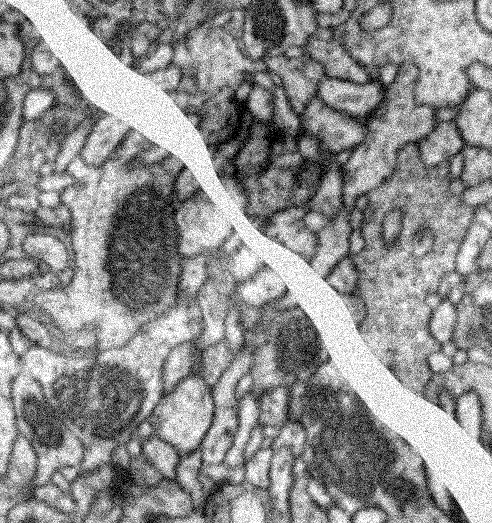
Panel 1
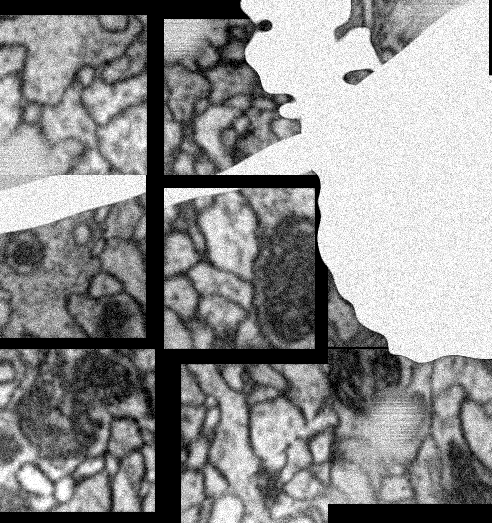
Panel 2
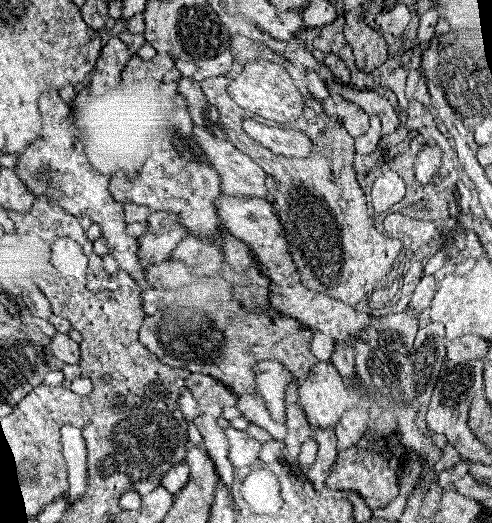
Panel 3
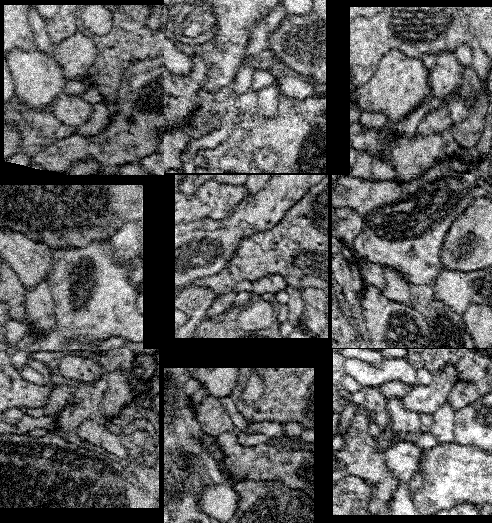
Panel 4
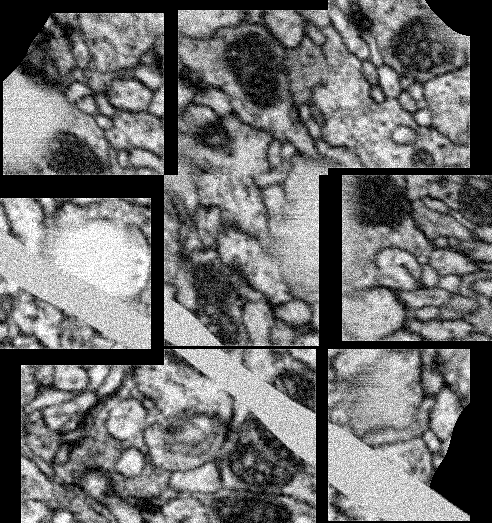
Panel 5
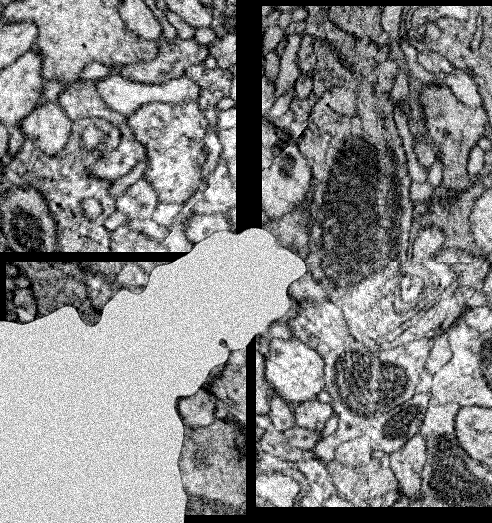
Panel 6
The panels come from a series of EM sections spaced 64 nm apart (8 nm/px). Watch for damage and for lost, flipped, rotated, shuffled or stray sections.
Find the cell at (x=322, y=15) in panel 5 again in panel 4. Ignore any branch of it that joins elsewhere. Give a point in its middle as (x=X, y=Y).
(x=72, y=109)

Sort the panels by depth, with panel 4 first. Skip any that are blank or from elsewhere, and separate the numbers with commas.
4, 6, 2, 1, 3, 5

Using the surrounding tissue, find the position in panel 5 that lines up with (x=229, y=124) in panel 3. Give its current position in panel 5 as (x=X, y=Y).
(x=145, y=224)

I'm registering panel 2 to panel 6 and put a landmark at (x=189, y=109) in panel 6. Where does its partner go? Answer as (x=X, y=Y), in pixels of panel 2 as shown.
(x=168, y=116)

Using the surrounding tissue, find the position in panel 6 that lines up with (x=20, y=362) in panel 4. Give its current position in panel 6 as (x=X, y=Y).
(x=485, y=145)

